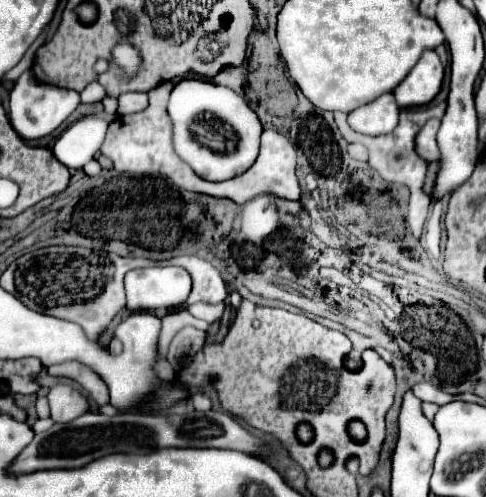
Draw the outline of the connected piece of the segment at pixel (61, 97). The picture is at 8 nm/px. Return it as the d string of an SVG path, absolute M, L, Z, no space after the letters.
M24 71L10 91L10 121L14 131L24 139L40 139L52 133L80 103L80 95L70 89L40 83L32 71Z

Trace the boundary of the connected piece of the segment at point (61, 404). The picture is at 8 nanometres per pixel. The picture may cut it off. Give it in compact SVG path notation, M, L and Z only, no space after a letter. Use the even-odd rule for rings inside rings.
M54 385L48 393L50 417L54 423L72 421L72 417L80 417L88 411L88 401L70 385Z

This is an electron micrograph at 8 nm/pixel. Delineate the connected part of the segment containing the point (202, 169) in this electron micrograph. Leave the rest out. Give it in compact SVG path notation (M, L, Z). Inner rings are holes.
M198 79L180 81L170 93L168 115L172 117L172 123L174 123L176 153L206 181L226 181L244 173L250 165L254 165L258 157L262 125L258 121L258 115L248 107L248 103L232 89L198 81ZM212 129L222 129L222 137L218 137L218 131L212 131ZM214 135L216 135L216 141L222 141L222 149L220 145L218 149L204 147L210 143L214 145Z

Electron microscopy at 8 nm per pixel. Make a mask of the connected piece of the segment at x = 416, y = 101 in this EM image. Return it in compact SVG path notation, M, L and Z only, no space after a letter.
M424 51L420 61L408 73L408 77L400 83L400 87L394 89L398 105L406 109L430 103L438 95L442 79L444 67L438 61L438 55L434 51Z

